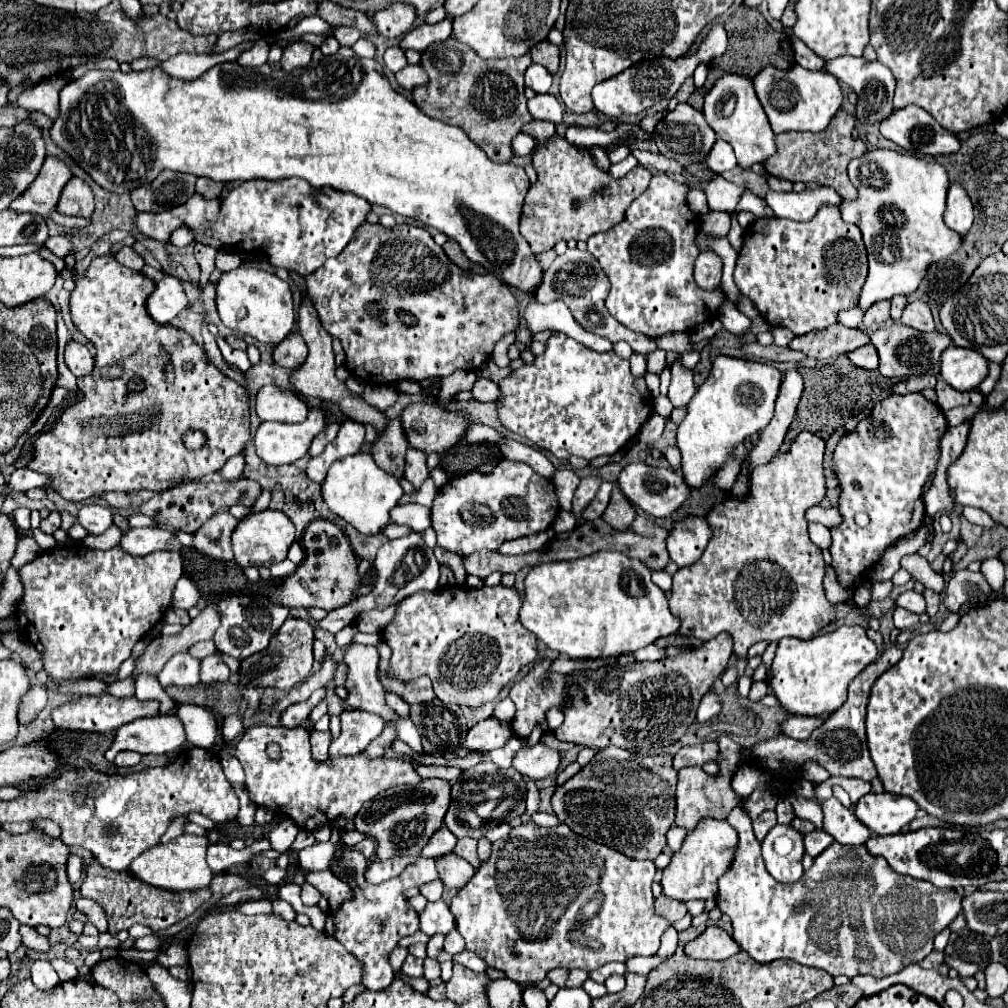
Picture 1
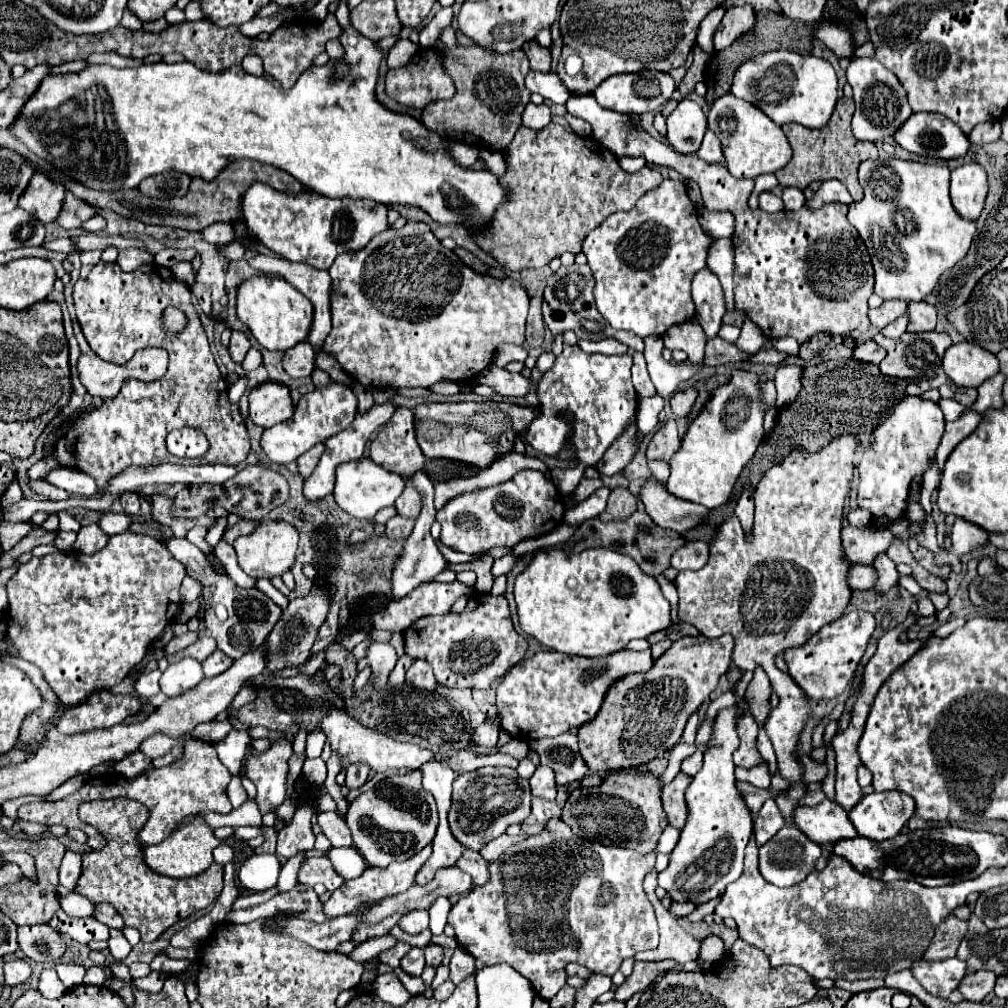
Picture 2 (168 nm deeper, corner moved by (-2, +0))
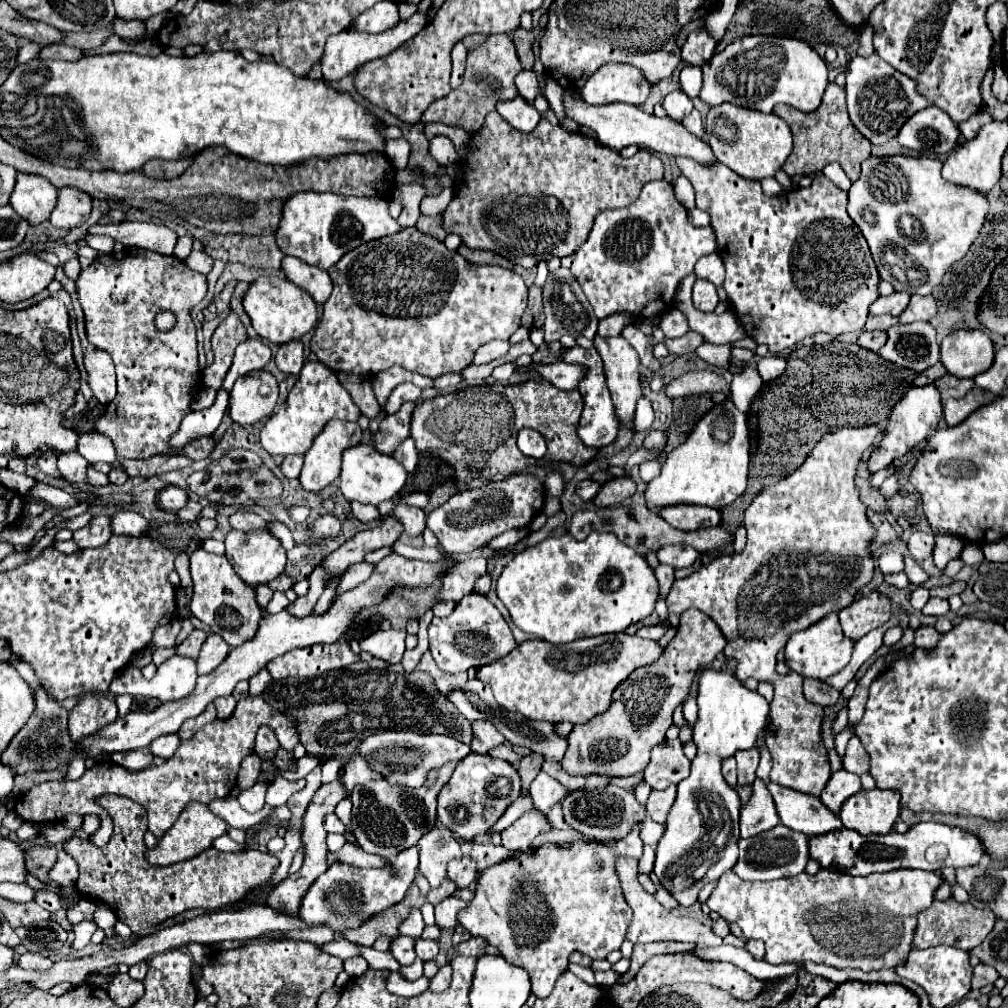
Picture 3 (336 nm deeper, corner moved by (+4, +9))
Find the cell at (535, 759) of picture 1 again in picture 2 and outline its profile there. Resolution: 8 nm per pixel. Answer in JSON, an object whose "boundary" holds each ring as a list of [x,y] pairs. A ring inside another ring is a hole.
{"boundary":[[[536,766],[536,772],[530,778],[530,788],[534,796],[554,800],[556,798],[556,780],[554,780],[554,770],[550,766]]]}

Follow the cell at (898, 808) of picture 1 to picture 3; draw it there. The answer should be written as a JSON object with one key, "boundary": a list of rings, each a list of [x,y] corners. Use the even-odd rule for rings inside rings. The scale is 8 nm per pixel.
{"boundary":[[[862,789],[860,793],[852,795],[848,801],[844,801],[840,819],[846,829],[856,829],[858,833],[890,833],[894,827],[894,821],[900,815],[900,795],[892,791],[882,791],[882,789],[872,789],[866,791]]]}

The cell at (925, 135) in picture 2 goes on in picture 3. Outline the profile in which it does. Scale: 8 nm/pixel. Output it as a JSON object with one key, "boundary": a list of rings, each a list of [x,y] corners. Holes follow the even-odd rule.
{"boundary":[[[928,107],[910,117],[904,123],[904,129],[898,133],[898,141],[902,147],[924,151],[924,153],[950,153],[958,145],[960,129],[958,125],[938,107]]]}

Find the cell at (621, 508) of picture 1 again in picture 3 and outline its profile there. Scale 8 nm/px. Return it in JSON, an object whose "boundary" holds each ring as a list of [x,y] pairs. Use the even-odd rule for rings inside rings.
{"boundary":[[[616,477],[602,485],[602,489],[594,497],[593,503],[597,508],[612,507],[612,505],[618,505],[618,503],[626,501],[628,497],[632,497],[634,491],[636,491],[636,483],[632,481],[632,477]]]}

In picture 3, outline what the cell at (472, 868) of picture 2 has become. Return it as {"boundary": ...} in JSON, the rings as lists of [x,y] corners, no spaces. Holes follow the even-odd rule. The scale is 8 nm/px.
{"boundary":[[[462,857],[460,861],[450,861],[448,879],[456,883],[456,889],[470,887],[470,883],[476,881],[476,863],[470,857]]]}

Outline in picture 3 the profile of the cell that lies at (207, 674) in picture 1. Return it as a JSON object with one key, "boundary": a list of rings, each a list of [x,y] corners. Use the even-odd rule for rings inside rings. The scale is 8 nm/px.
{"boundary":[[[210,633],[208,639],[202,645],[200,657],[196,659],[198,663],[198,675],[208,675],[212,673],[230,653],[230,645],[216,633]]]}

